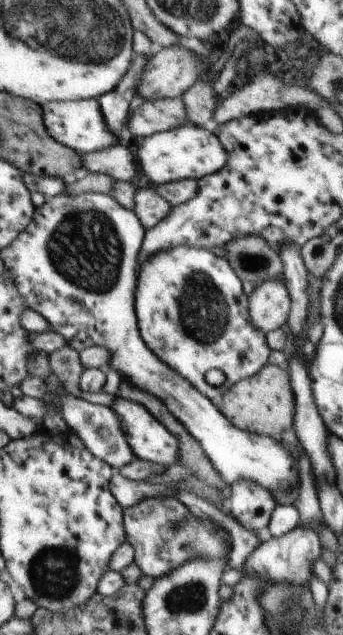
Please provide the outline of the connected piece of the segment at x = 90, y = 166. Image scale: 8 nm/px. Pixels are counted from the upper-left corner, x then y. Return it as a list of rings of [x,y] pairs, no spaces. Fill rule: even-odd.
[[[114,143],[112,147],[92,151],[92,153],[80,153],[82,166],[88,173],[103,173],[112,177],[115,181],[130,181],[134,184],[138,167],[133,148],[128,148],[120,143]]]

